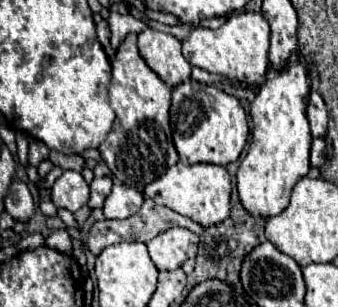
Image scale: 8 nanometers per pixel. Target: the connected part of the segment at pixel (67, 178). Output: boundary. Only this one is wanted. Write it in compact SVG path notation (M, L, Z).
M63 171L51 187L51 199L57 207L65 207L75 213L89 199L89 183L77 171Z

